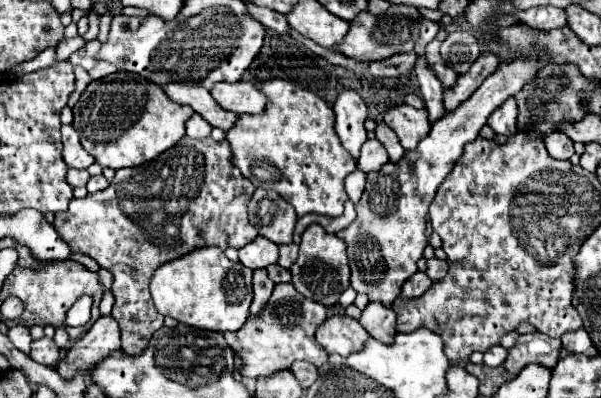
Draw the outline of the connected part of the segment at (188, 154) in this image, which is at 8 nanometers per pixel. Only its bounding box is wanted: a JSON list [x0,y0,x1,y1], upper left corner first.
[54,136,256,354]

